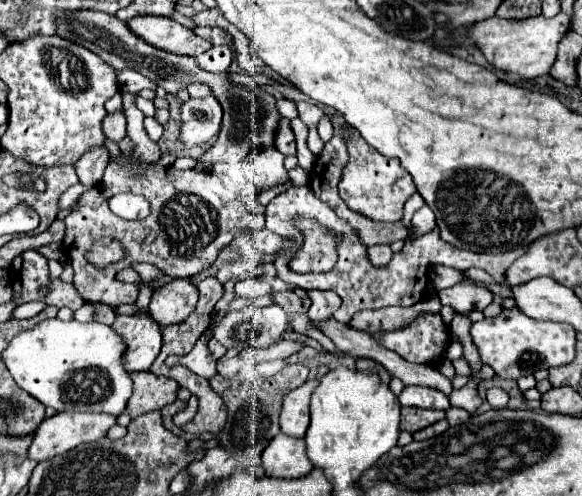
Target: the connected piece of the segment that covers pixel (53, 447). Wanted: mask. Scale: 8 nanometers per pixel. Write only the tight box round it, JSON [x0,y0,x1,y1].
[28,412,116,462]

